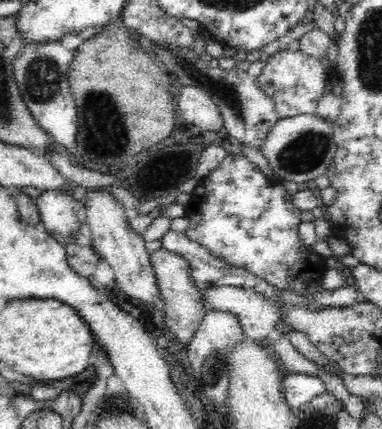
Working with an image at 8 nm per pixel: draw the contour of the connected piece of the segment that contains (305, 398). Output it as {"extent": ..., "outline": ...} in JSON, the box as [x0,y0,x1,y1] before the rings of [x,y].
{"extent":[283,373,326,411],"outline":[[[304,373],[284,374],[283,392],[288,407],[295,411],[326,391],[326,384],[319,377]]]}

